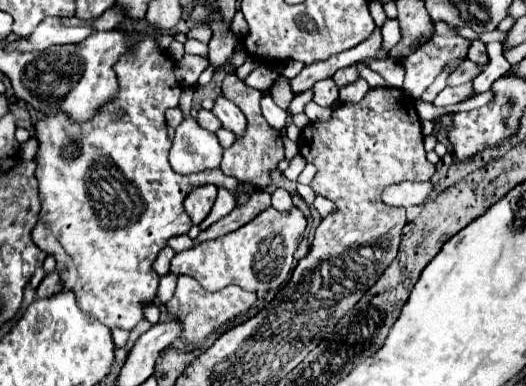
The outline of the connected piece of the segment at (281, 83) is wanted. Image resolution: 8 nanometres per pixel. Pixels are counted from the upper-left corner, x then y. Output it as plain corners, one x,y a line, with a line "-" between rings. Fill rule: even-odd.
279,75
277,77
272,85
271,93
274,101
276,101
282,109
286,109
286,107
290,105
292,97
294,97
294,93
292,93
290,89
289,79
284,75

